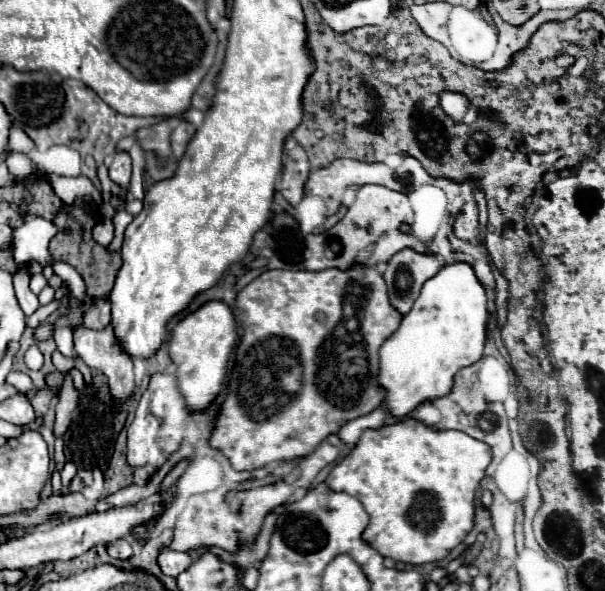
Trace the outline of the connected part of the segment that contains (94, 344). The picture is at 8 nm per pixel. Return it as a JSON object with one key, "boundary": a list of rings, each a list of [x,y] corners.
{"boundary":[[[107,325],[101,331],[81,331],[81,327],[77,327],[75,351],[93,371],[101,371],[107,377],[111,395],[121,407],[135,391],[135,377],[131,359],[125,357],[125,353],[117,349],[117,341],[113,341],[113,329]]]}

